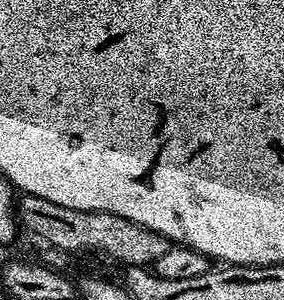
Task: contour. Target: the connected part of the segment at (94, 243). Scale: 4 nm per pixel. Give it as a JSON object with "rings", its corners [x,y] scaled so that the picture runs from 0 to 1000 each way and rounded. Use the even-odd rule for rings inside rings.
{"rings":[[[81,650],[60,677],[60,730],[95,770],[113,770],[137,797],[155,797],[165,823],[194,823],[208,837],[338,837],[349,850],[380,850],[391,863],[433,877],[447,890],[528,893],[553,857],[577,850],[595,820],[595,800],[577,783],[511,763],[493,743],[440,737],[440,723],[412,723],[380,703],[303,703],[299,697],[229,697],[229,683],[187,683],[187,670],[158,670],[158,657]]]}

